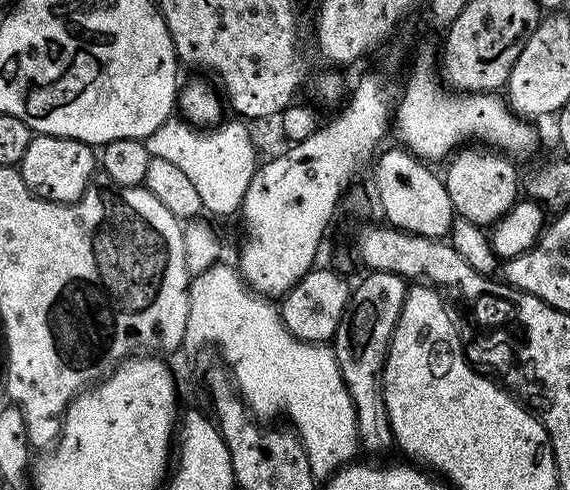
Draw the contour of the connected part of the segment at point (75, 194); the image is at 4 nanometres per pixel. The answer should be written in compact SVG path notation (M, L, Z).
M35 135L31 139L28 150L24 150L24 158L20 165L22 181L35 196L44 200L55 200L57 204L70 204L79 200L91 187L96 172L96 152L91 145L59 136Z

